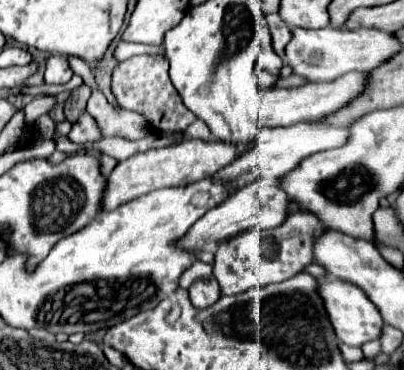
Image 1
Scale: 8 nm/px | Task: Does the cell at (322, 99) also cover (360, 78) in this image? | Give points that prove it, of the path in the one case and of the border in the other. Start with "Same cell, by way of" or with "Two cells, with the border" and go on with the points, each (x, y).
Same cell, by way of (324, 101)

